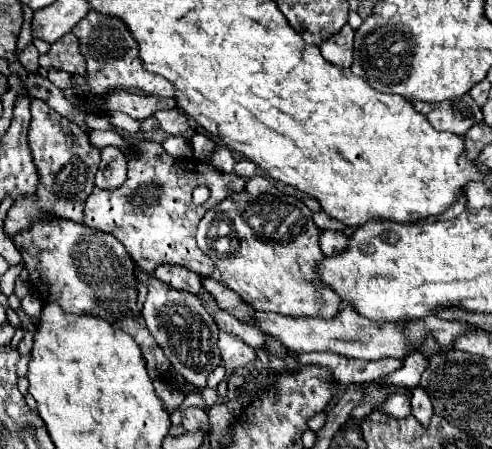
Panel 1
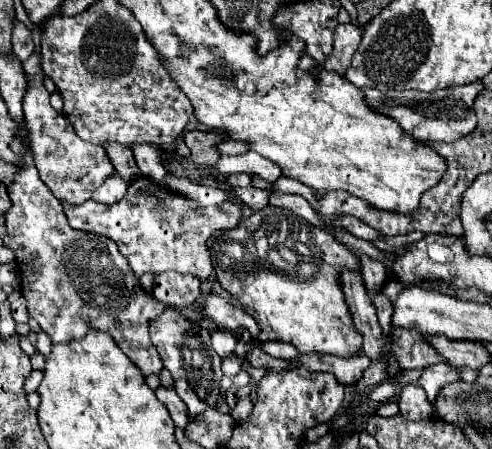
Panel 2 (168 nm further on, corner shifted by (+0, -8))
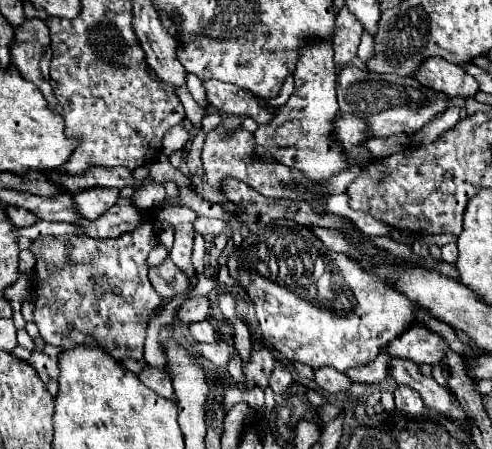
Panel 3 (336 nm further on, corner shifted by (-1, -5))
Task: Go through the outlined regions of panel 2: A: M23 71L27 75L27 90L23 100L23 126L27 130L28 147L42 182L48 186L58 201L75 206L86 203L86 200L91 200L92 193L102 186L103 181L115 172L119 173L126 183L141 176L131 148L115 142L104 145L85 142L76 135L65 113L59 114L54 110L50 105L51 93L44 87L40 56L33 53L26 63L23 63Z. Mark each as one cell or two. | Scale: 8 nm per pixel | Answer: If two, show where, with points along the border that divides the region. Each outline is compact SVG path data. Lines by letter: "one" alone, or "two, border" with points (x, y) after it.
A: two, border (102, 145), (101, 148), (116, 171)

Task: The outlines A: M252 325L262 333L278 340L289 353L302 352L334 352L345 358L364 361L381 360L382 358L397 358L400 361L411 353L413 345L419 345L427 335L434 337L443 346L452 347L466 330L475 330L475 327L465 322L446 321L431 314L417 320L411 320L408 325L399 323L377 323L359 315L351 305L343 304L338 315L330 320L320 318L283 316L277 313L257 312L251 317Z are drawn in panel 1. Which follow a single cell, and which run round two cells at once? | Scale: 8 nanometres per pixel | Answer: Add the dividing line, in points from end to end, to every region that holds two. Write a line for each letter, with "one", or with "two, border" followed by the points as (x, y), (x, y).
A: one

